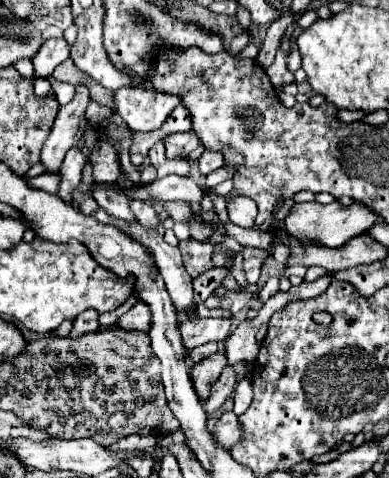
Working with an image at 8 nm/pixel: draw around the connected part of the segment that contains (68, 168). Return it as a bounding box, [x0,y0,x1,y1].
[58,148,84,204]

